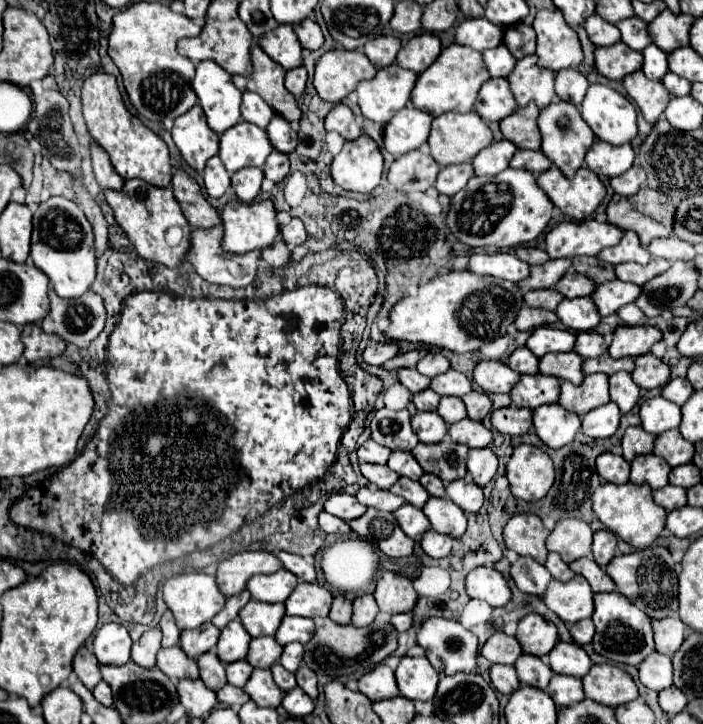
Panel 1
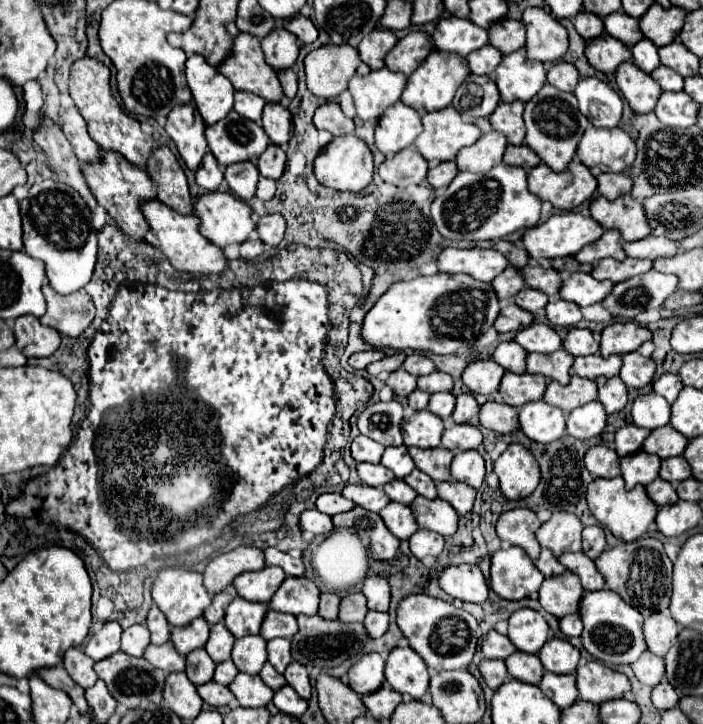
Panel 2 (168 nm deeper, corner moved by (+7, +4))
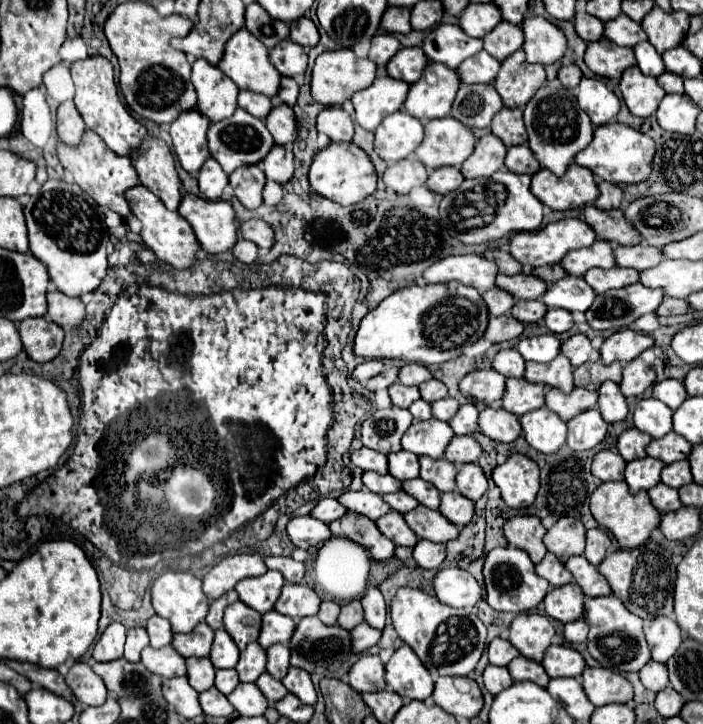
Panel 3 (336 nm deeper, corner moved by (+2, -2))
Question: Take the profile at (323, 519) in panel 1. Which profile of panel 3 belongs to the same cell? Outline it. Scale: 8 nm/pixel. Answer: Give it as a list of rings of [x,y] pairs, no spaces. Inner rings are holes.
[[[313,515],[293,517],[289,521],[289,525],[287,525],[287,533],[289,533],[289,539],[293,541],[293,545],[301,547],[301,549],[317,547],[317,545],[321,545],[323,541],[327,541],[333,535],[329,525],[315,519]]]

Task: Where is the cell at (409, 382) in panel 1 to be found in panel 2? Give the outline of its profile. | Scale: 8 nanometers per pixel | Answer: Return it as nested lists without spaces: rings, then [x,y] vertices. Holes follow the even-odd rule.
[[[398,369],[398,371],[390,373],[390,377],[386,379],[386,385],[392,387],[394,395],[408,397],[416,389],[416,377],[414,375],[406,375],[404,369]]]

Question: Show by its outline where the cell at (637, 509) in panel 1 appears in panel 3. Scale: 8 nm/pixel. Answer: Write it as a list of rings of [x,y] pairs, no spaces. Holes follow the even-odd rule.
[[[625,481],[601,483],[591,493],[589,507],[591,507],[591,513],[593,513],[595,521],[601,527],[605,527],[607,531],[611,531],[623,549],[631,549],[631,547],[643,545],[649,539],[649,533],[659,525],[659,519],[661,519],[659,511],[651,505],[651,499],[647,495],[647,491],[639,491],[637,495],[631,495],[627,491],[627,483]]]

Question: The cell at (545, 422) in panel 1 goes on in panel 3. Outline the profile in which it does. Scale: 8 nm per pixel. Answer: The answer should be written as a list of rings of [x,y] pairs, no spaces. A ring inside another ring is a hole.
[[[547,407],[523,415],[521,427],[527,443],[541,453],[555,453],[567,437],[567,425]]]

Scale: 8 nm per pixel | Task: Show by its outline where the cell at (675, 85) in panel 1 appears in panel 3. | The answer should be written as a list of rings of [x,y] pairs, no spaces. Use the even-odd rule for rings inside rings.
[[[665,71],[663,75],[657,77],[659,87],[665,89],[665,93],[683,93],[683,77]]]

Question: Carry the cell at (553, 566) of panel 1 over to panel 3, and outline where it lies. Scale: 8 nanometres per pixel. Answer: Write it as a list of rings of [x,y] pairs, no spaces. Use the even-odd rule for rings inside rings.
[[[547,553],[543,561],[535,565],[535,569],[537,569],[537,575],[547,579],[553,587],[561,587],[573,581],[573,575],[565,569],[565,565],[553,553]]]

